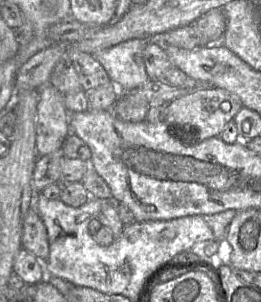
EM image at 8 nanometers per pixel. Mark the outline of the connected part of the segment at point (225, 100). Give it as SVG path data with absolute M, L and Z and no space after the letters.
M199 86L192 92L180 96L168 103L166 107L165 122L169 125L179 125L187 137L171 135L183 144L195 144L211 137L220 137L226 124L232 121L238 113L242 103L239 97L225 89L212 86Z

